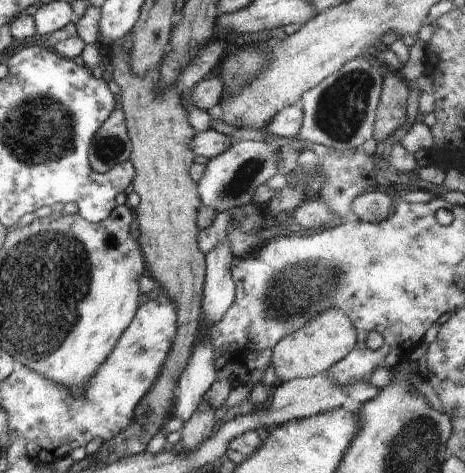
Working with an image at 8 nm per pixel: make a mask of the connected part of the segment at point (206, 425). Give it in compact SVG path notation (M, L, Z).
M204 400L196 407L196 412L184 422L181 439L186 451L195 451L212 434L212 428L217 422L214 419L215 410Z

